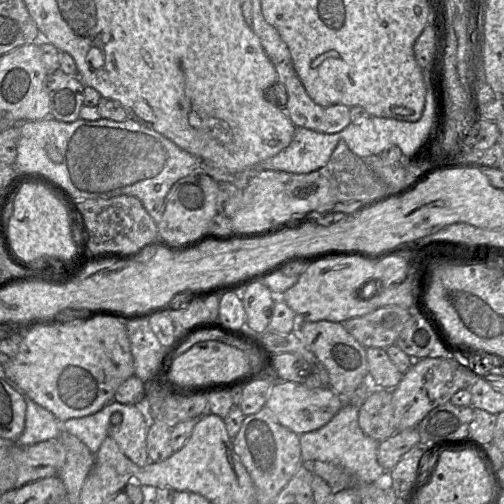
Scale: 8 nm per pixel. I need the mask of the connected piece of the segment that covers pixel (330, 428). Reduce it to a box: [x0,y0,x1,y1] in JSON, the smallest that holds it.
[299,404,386,483]

